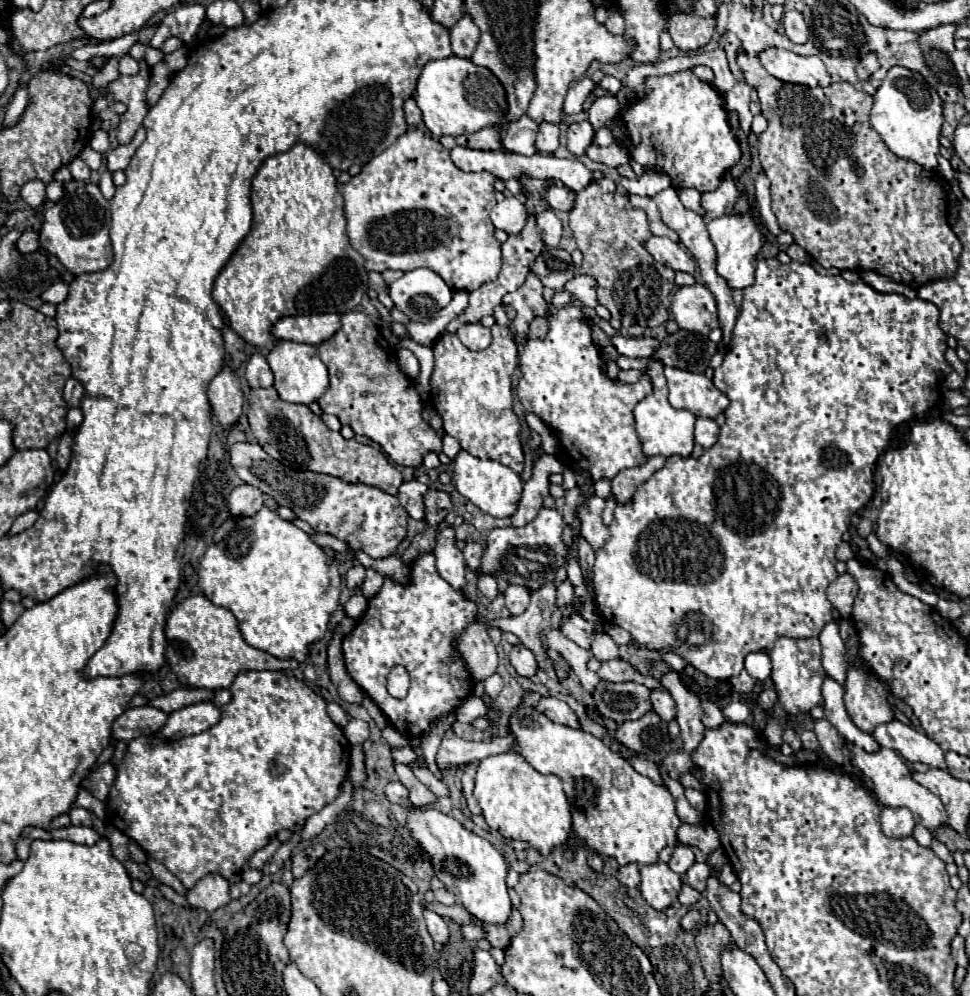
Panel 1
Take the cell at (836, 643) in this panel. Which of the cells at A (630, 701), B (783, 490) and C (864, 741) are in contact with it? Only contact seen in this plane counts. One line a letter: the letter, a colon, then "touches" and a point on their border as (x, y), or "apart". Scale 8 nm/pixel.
A: apart
B: touches (823, 627)
C: touches (834, 679)

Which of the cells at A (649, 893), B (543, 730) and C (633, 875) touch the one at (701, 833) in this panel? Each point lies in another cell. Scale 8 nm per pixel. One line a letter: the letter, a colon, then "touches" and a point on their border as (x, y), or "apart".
A: apart
B: touches (676, 833)
C: apart

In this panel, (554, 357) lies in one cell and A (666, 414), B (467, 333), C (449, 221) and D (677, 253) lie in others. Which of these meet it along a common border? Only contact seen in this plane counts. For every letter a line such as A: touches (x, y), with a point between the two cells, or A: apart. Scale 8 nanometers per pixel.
A: touches (634, 417)
B: apart
C: apart
D: apart

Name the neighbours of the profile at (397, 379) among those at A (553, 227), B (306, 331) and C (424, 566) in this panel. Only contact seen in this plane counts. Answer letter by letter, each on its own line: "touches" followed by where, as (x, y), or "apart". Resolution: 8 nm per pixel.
A: apart
B: touches (333, 334)
C: apart

